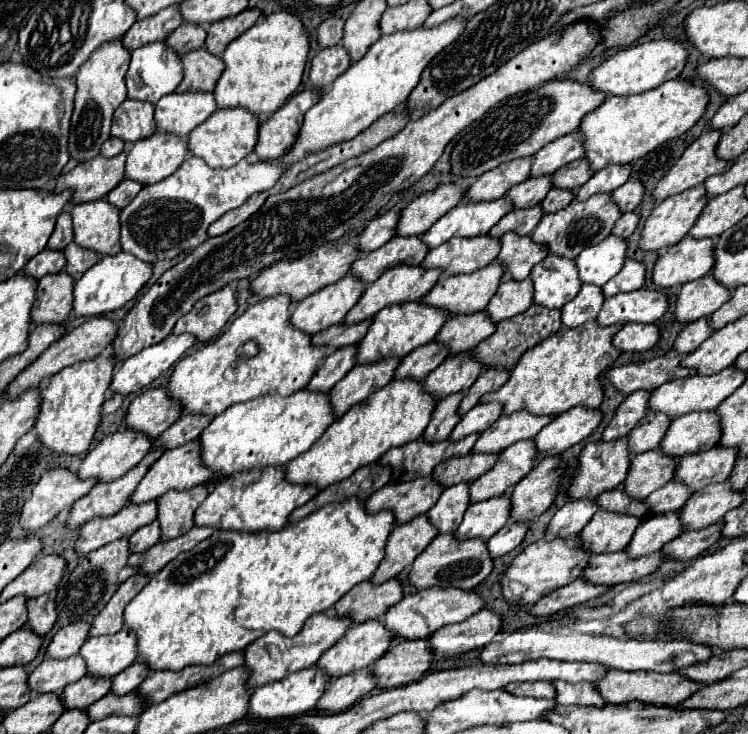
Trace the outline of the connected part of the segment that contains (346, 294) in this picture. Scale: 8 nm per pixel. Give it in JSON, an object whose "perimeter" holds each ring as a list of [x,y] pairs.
{"perimeter":[[[346,275],[340,281],[298,301],[290,315],[290,323],[308,335],[316,335],[330,325],[342,323],[344,315],[356,305],[362,291],[364,285],[356,277]]]}

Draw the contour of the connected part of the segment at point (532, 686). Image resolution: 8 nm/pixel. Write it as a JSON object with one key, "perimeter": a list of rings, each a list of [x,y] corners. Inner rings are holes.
{"perimeter":[[[530,681],[530,683],[510,683],[504,687],[512,695],[522,695],[522,697],[544,697],[544,699],[554,699],[556,689],[552,683],[546,681]]]}

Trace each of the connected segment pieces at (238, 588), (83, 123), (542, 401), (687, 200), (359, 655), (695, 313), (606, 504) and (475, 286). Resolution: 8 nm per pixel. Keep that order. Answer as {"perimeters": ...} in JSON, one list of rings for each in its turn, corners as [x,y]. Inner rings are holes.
{"perimeters":[[[[356,497],[346,499],[340,505],[326,505],[314,513],[310,513],[308,517],[304,517],[302,521],[288,525],[280,531],[272,531],[272,533],[242,533],[242,531],[216,531],[214,535],[210,535],[206,541],[198,543],[194,549],[180,553],[174,561],[170,561],[164,569],[160,569],[156,575],[150,577],[150,581],[146,583],[146,587],[126,605],[124,611],[124,627],[130,629],[136,635],[136,647],[138,647],[138,659],[144,661],[144,665],[148,665],[150,671],[182,671],[188,665],[212,665],[218,657],[226,655],[226,653],[234,653],[234,651],[242,651],[246,645],[250,645],[252,641],[256,641],[258,637],[266,635],[268,631],[278,631],[286,637],[294,637],[304,621],[320,611],[330,609],[342,595],[346,595],[354,585],[366,581],[372,577],[372,573],[376,571],[378,563],[384,557],[384,543],[386,537],[390,535],[390,531],[394,529],[394,515],[390,511],[380,511],[376,515],[368,515],[364,511],[362,501],[358,501]]],[[[112,41],[110,45],[102,45],[90,59],[82,65],[76,75],[76,99],[74,99],[74,113],[70,121],[70,135],[68,135],[68,149],[70,157],[78,163],[90,161],[98,157],[102,143],[110,137],[110,123],[112,115],[118,105],[126,99],[126,85],[124,75],[128,71],[130,51],[122,47],[120,41]]],[[[594,321],[574,329],[562,327],[558,333],[526,351],[512,369],[510,379],[498,391],[484,395],[480,401],[498,401],[502,405],[502,415],[512,415],[520,409],[534,415],[560,415],[578,405],[596,409],[602,403],[600,377],[620,355],[620,351],[612,347],[612,337],[620,327],[622,325],[600,327]]],[[[702,185],[658,203],[642,227],[638,249],[660,251],[678,243],[690,231],[706,203],[708,199]]],[[[380,621],[352,625],[344,637],[318,659],[318,667],[330,679],[338,679],[340,675],[354,673],[378,661],[388,651],[390,641],[392,635],[386,633]]],[[[704,275],[696,281],[684,283],[678,297],[676,297],[676,309],[674,319],[682,325],[712,315],[724,301],[730,299],[730,289],[722,287],[718,281],[714,281],[712,275]]],[[[614,489],[614,491],[608,491],[608,493],[602,493],[596,501],[598,509],[604,509],[604,511],[614,511],[614,513],[632,513],[636,517],[642,517],[646,513],[644,505],[640,501],[632,501],[632,499],[626,499],[626,495],[620,491],[620,489]]],[[[496,263],[486,265],[470,275],[440,277],[438,283],[422,297],[420,303],[448,311],[450,315],[470,315],[484,311],[488,301],[498,289],[502,267]]]]}

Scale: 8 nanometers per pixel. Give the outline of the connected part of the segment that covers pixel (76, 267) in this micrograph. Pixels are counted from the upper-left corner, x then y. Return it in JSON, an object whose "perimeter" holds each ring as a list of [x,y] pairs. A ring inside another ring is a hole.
{"perimeter":[[[70,243],[70,245],[64,249],[64,255],[66,255],[66,267],[64,267],[64,271],[66,271],[74,281],[78,281],[78,279],[98,261],[98,255],[96,255],[96,253],[86,251],[86,249],[78,247],[76,243]]]}

